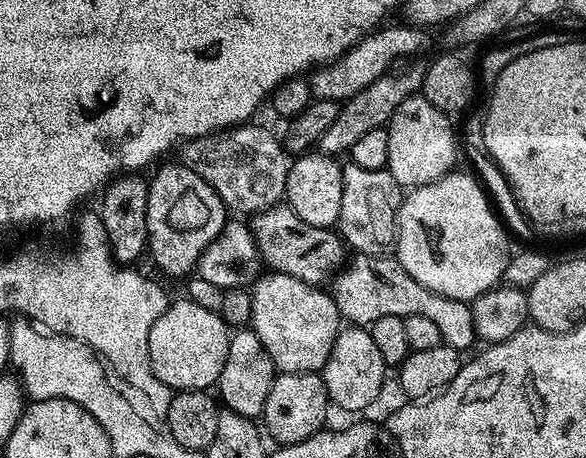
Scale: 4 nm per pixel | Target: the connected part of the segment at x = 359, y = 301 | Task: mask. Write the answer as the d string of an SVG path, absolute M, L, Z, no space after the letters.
M358 255L354 259L345 271L337 274L334 281L336 289L331 290L332 298L345 322L356 327L370 327L375 321L382 319L382 315L398 315L403 318L426 315L438 326L445 345L467 351L472 344L477 344L478 330L469 302L450 299L422 287L422 283L418 283L414 275L407 273L395 256Z

